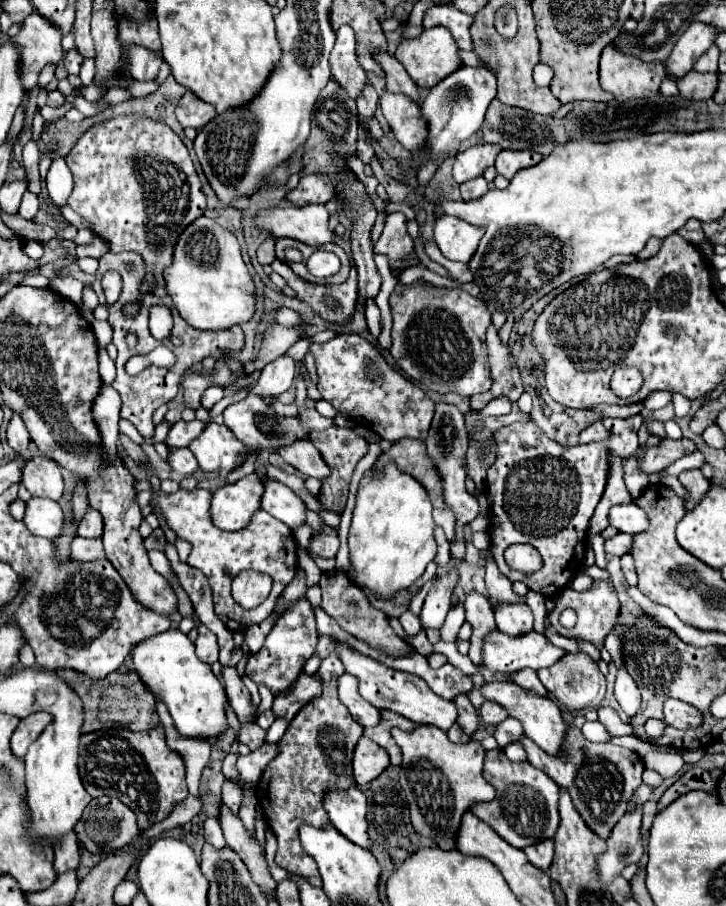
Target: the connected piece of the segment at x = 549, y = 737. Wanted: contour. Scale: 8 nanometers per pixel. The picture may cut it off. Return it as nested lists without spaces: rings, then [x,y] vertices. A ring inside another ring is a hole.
[[[511,681],[485,683],[481,687],[481,693],[483,693],[485,699],[503,705],[511,717],[519,719],[521,725],[523,725],[523,729],[525,729],[525,735],[531,741],[535,741],[545,753],[549,753],[549,755],[561,755],[561,751],[563,751],[563,739],[565,739],[565,735],[569,731],[569,725],[559,715],[559,707],[557,707],[557,703],[551,697],[539,697],[539,695],[529,693],[529,691],[525,691],[523,687],[519,687],[519,685],[511,683]]]

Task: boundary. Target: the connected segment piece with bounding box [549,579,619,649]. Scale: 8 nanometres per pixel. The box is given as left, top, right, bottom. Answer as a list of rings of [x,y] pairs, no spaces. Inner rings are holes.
[[[597,579],[597,581],[593,581],[591,589],[587,589],[587,591],[575,591],[575,589],[567,587],[565,593],[561,597],[557,597],[555,609],[549,613],[549,621],[557,629],[559,635],[565,635],[565,637],[581,637],[581,639],[585,639],[589,643],[595,643],[601,649],[607,633],[615,627],[617,615],[619,615],[619,599],[617,599],[615,587],[611,583],[607,583],[607,581]],[[563,609],[573,609],[577,613],[577,623],[575,623],[573,629],[565,629],[559,623],[559,613],[563,613]]]

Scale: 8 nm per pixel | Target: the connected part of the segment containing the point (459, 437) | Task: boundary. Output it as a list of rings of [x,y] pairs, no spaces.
[[[437,403],[435,409],[435,417],[431,423],[431,431],[427,437],[427,453],[433,459],[433,463],[437,465],[441,477],[443,477],[443,487],[445,487],[445,503],[447,509],[455,511],[457,515],[457,523],[455,523],[455,541],[451,543],[451,557],[453,559],[463,559],[465,555],[465,541],[463,541],[463,529],[467,527],[469,521],[473,521],[479,515],[479,503],[477,499],[473,499],[465,487],[465,453],[467,453],[467,445],[469,445],[469,437],[467,437],[467,429],[465,429],[465,415],[449,403]]]

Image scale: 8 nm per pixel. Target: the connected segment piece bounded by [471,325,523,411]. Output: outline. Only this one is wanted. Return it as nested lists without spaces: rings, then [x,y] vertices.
[[[493,325],[487,327],[487,347],[489,347],[493,387],[487,393],[471,397],[473,411],[481,411],[495,397],[507,397],[511,403],[515,403],[523,393],[523,381],[519,377],[515,357],[509,353],[509,347],[499,341],[497,329]]]

